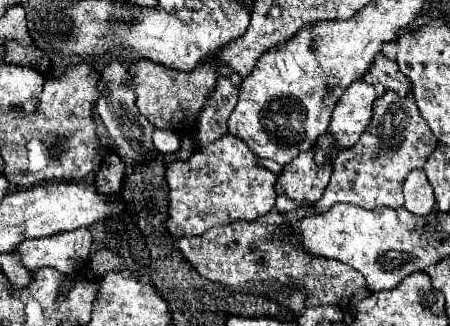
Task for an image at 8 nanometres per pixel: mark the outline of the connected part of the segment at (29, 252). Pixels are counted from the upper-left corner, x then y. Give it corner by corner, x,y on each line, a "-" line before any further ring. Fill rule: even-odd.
76,228
74,232
60,232
46,238
32,238
18,246
22,262
30,270
44,266
56,268
62,274
72,274
86,266
92,246
92,234
88,228

